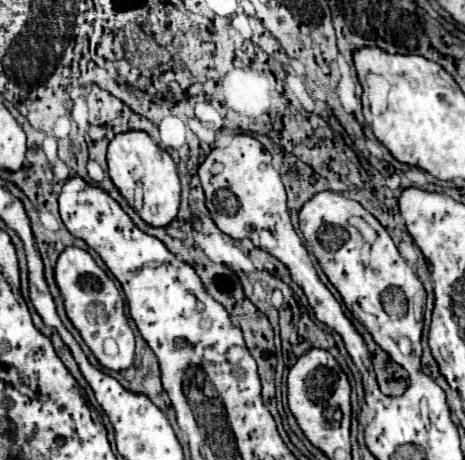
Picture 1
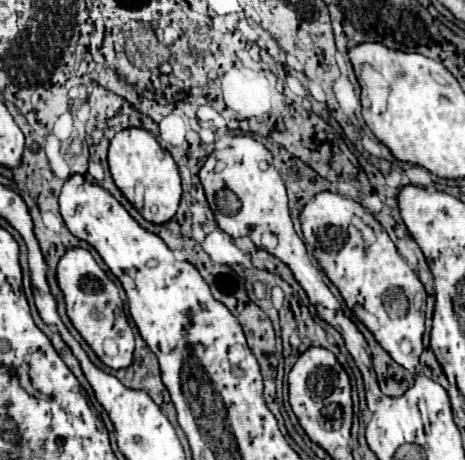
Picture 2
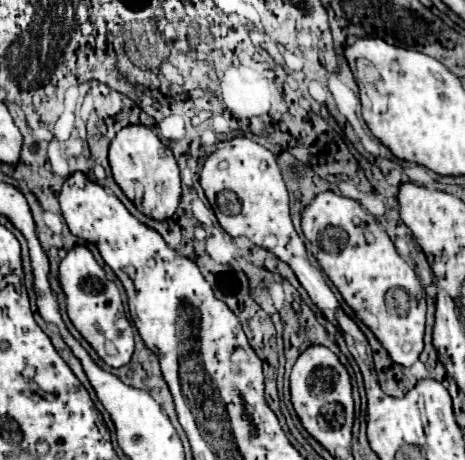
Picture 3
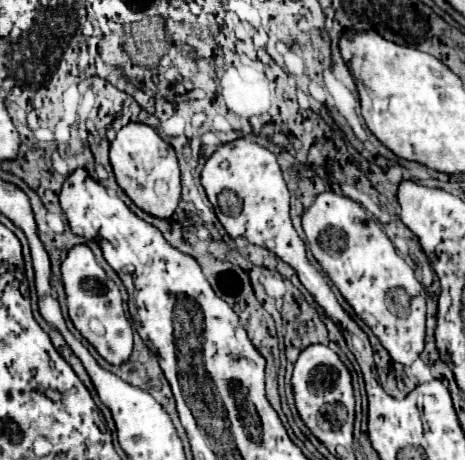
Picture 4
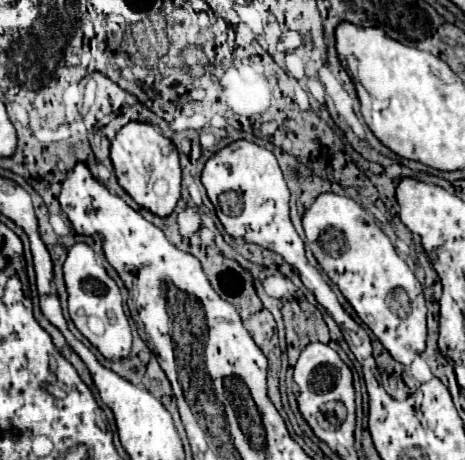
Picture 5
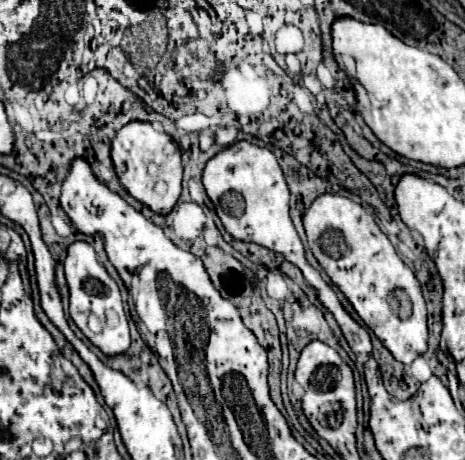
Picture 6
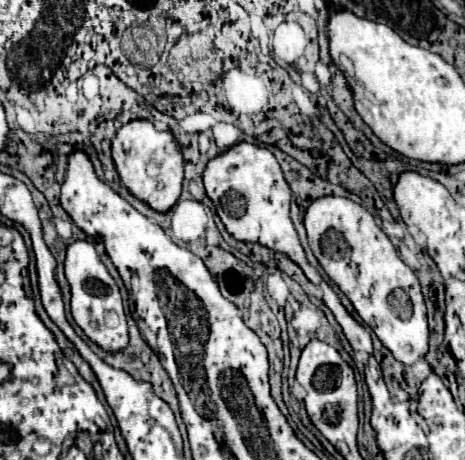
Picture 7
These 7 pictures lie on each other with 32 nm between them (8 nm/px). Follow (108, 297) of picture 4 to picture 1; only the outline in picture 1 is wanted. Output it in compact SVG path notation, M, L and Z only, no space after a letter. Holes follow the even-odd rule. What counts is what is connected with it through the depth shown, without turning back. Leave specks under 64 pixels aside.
M68 246L56 260L54 278L64 298L70 322L82 334L82 340L98 358L98 362L108 370L130 368L134 358L134 334L128 326L128 318L124 314L124 302L118 294L118 288L108 278L108 274L96 264L96 260L86 250Z

